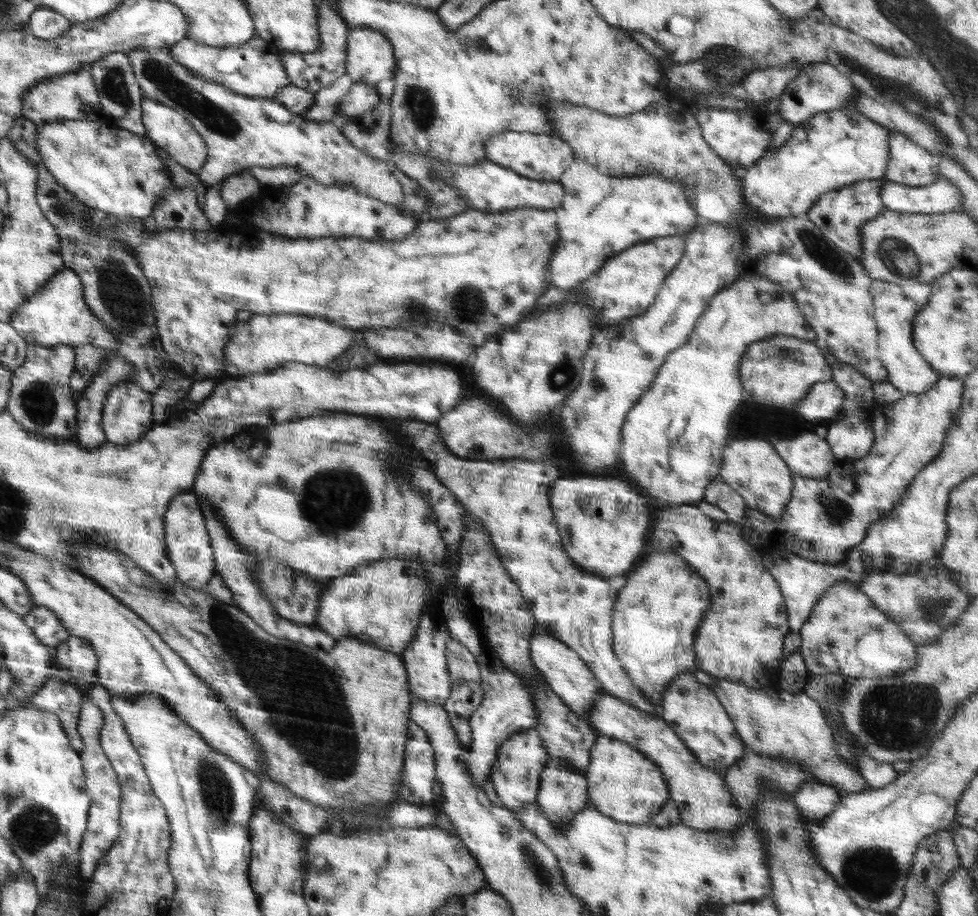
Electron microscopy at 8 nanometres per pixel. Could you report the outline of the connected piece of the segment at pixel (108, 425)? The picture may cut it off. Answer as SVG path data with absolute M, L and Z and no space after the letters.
M132 382L118 383L105 399L104 425L106 441L118 445L130 445L144 438L154 426L150 392Z

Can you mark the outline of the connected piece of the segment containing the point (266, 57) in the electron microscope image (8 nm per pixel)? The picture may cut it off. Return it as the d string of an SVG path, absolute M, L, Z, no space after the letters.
M260 37L252 38L240 46L208 46L184 38L171 44L168 49L178 64L183 64L204 80L220 83L238 94L272 99L276 92L291 83L283 62L279 59L282 49Z

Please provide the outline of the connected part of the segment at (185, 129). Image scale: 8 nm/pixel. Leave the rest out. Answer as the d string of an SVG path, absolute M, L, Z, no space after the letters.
M145 96L141 101L141 110L145 132L153 139L157 148L164 149L173 161L177 161L180 166L187 168L191 173L198 173L207 160L207 144L192 123L172 107Z

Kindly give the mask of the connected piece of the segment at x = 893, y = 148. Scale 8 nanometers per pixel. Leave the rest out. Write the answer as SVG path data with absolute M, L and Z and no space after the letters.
M895 130L889 132L888 167L884 180L899 185L924 186L940 177L940 160L923 146Z

